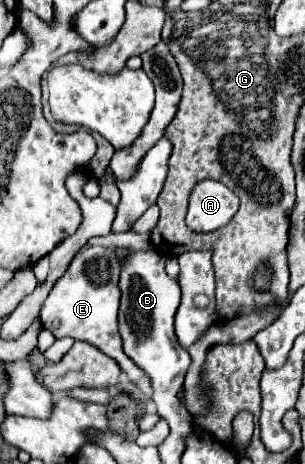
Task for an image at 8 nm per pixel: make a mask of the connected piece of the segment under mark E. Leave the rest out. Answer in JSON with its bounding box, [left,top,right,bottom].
[40,246,144,384]

